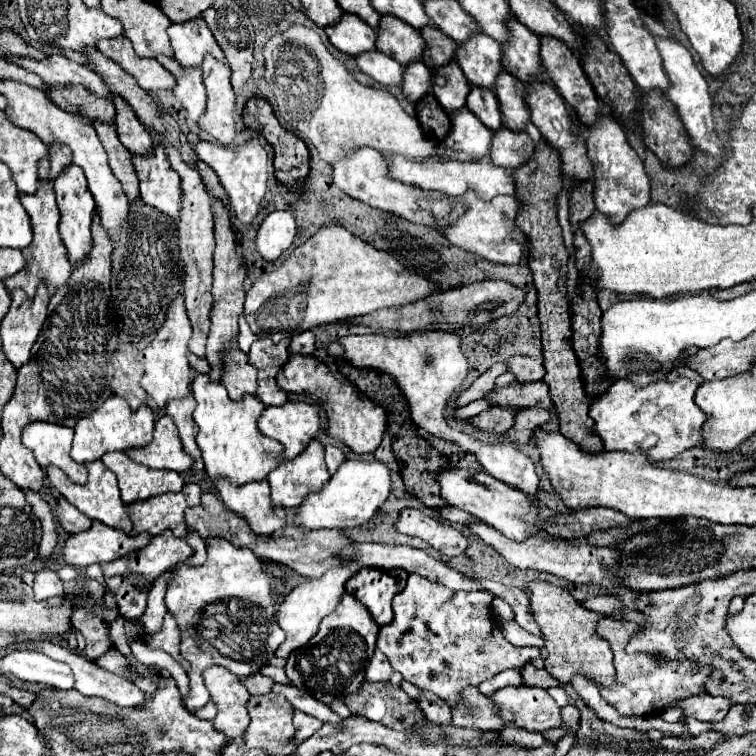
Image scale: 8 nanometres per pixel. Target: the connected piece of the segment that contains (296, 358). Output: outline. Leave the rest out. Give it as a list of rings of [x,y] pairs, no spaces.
[[[290,355],[286,365],[276,375],[276,383],[286,393],[308,393],[316,395],[320,407],[326,411],[328,427],[326,433],[338,441],[342,441],[346,447],[350,447],[358,455],[366,455],[378,449],[382,443],[382,435],[386,431],[386,411],[372,403],[370,399],[364,399],[364,395],[352,385],[338,381],[326,363],[318,361],[316,357],[308,355]]]

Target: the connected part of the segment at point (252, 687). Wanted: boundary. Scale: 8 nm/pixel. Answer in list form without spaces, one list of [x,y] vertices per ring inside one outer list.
[[[252,675],[244,679],[244,687],[250,691],[250,695],[266,695],[272,691],[272,679],[266,675]]]

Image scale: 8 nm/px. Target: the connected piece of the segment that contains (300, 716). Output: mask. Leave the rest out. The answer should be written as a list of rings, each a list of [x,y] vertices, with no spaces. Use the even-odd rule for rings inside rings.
[[[302,711],[294,713],[294,725],[296,725],[296,745],[300,745],[308,737],[312,737],[322,727],[322,723],[316,717],[310,717]]]

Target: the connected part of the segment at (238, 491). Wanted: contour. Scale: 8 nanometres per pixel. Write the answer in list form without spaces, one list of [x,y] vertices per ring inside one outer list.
[[[216,479],[214,481],[220,499],[224,505],[244,517],[252,531],[258,535],[272,535],[276,529],[286,527],[286,511],[284,509],[272,509],[270,505],[270,485],[268,481],[260,483],[246,483],[244,487],[232,487],[228,479]]]

